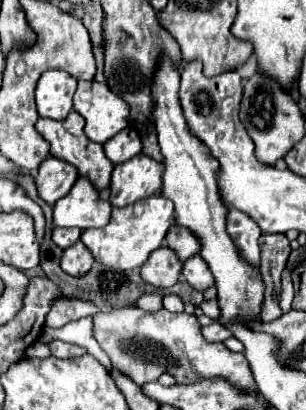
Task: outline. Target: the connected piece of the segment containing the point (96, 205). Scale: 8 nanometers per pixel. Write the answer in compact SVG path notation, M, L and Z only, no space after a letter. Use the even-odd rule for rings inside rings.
M80 176L72 190L60 198L54 206L54 226L64 228L102 228L110 220L112 206L110 202L100 200L98 190L92 186L92 182L84 176Z

